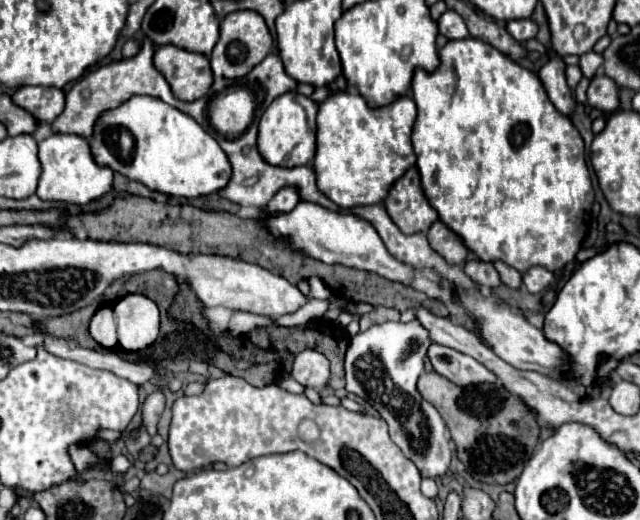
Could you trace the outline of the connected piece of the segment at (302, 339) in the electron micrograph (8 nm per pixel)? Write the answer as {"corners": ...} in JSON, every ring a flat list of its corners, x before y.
{"corners":[[319,318,319,320,313,320,305,326,297,326,297,328,281,328,281,326,267,326,267,328,255,328,249,332,249,340,255,342,257,346,261,348,269,348,269,340,273,342,273,346,277,350,289,350,291,354,297,354,301,350,307,350,307,348,313,348,313,350,319,350,321,354,325,354,331,362,331,380,329,380,329,388,337,390,337,388,345,388,345,372,343,372,343,358,345,358,345,350,349,346,349,334,343,326,339,326,337,322,331,322,331,320,325,320,325,318]]}

